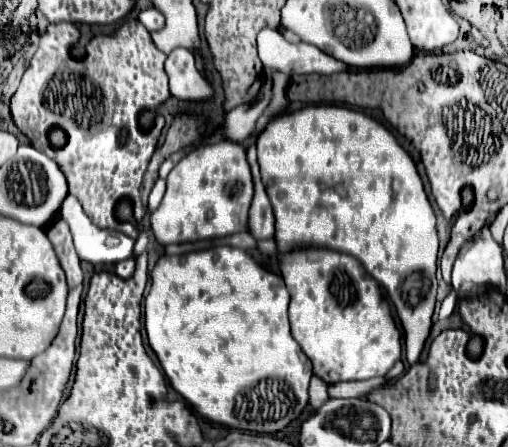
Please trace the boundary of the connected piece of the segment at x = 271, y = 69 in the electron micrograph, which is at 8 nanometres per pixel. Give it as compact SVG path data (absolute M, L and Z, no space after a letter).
M263 29L257 36L258 56L263 63L263 69L267 79L271 79L273 73L287 73L287 75L309 75L309 73L337 73L337 71L345 71L347 65L339 63L337 59L333 59L331 55L323 53L321 49L317 49L315 45L307 45L307 43L289 43L281 31L277 29Z

